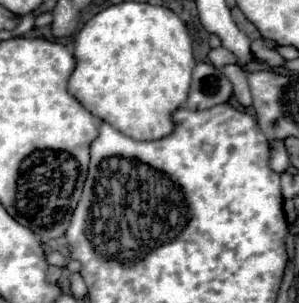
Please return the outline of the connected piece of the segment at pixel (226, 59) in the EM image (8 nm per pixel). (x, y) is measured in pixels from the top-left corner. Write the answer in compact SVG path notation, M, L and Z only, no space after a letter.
M224 47L210 49L208 61L210 61L214 67L224 67L224 65L228 65L228 63L236 63L236 61L234 61L234 55L232 55L228 49L224 49Z

